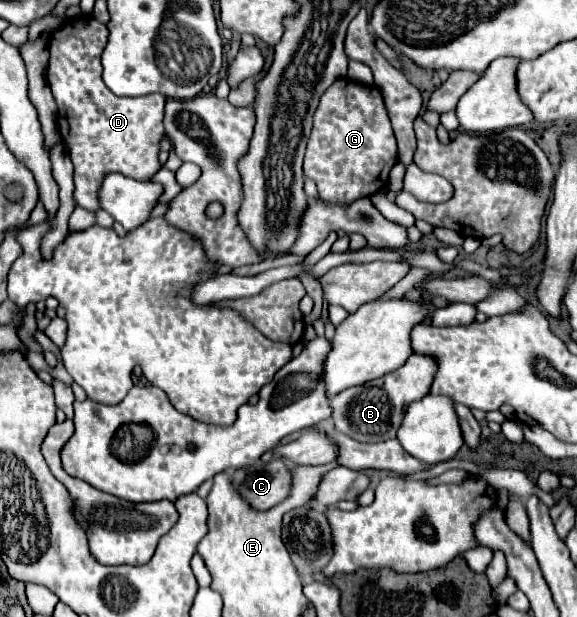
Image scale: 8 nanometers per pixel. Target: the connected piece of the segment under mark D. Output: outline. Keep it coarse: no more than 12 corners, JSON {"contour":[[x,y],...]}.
{"contour":[[67,20],[47,82],[75,166],[75,202],[99,210],[107,172],[159,168],[163,94],[103,84],[109,30]]}

